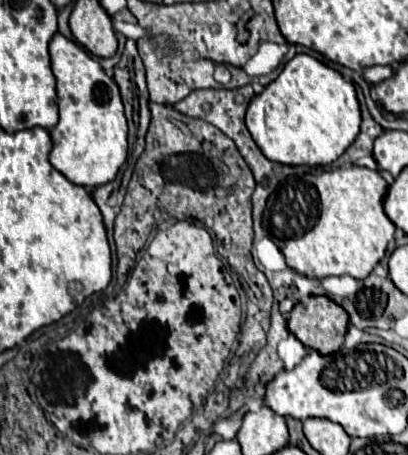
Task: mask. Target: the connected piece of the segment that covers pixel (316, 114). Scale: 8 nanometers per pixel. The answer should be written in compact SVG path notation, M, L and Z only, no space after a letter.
M307 54L289 60L281 74L247 108L247 128L261 152L279 164L325 166L337 160L357 138L361 112L357 94L337 70Z

